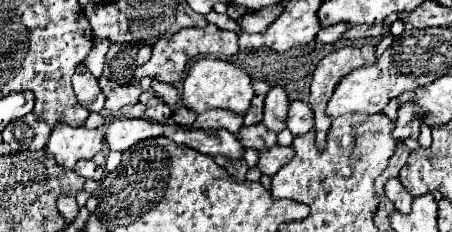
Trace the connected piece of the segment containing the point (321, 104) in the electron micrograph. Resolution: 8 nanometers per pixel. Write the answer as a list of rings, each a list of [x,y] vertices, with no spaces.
[[[363,41],[359,45],[339,47],[331,51],[329,55],[325,55],[323,61],[319,61],[313,73],[311,97],[309,97],[309,105],[315,113],[315,131],[317,131],[319,149],[323,149],[325,133],[331,125],[331,119],[325,117],[325,105],[335,89],[335,83],[339,81],[339,77],[347,75],[351,69],[357,69],[359,65],[371,65],[375,59],[377,59],[375,43]]]

